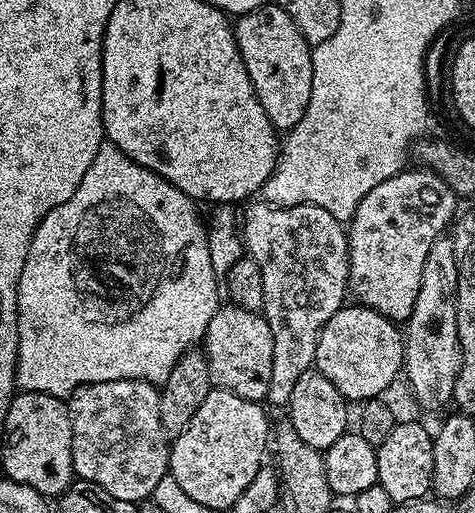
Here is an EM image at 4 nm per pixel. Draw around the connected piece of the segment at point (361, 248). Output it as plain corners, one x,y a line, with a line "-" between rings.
405,168
390,176
390,180
382,180
378,188
370,188
346,226
351,297
356,297
353,299
359,305
368,306
397,324
407,323
410,312
414,312
414,300
418,300
418,288
422,288
422,268
426,264
430,244
434,244
434,240
453,225
458,214
456,193
450,184
446,184
444,177
427,168
415,169

